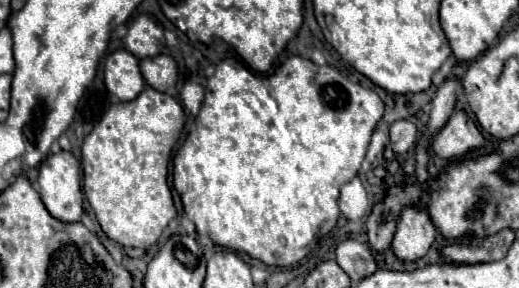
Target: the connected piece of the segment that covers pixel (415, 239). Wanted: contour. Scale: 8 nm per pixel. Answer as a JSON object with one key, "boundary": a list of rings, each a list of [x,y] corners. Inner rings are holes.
{"boundary":[[[411,206],[403,210],[403,218],[399,220],[393,252],[401,262],[415,262],[429,252],[435,234],[437,230],[435,226],[431,226],[431,218],[427,218],[427,212]]]}

